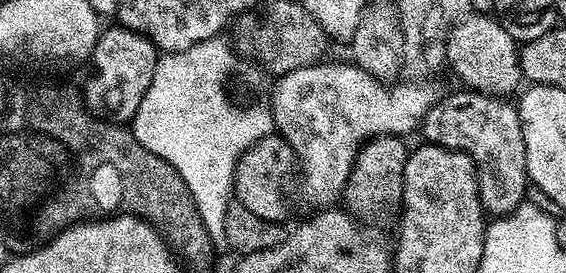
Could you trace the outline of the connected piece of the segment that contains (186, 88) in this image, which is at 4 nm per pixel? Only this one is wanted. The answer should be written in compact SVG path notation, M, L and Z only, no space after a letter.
M218 37L199 41L191 49L162 54L153 70L151 85L131 121L131 130L139 145L167 161L179 173L203 225L213 237L225 234L223 217L233 195L233 171L242 153L275 127L271 87L268 82L265 84L266 72L238 55L232 42L223 40Z

